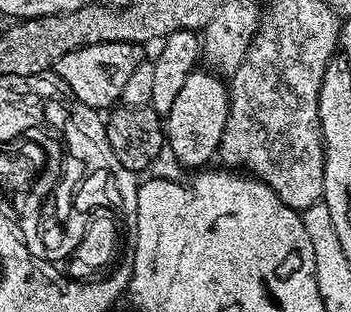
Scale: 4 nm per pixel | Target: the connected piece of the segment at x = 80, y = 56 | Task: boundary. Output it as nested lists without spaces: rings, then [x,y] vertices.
[[[101,42],[81,50],[69,50],[65,58],[55,63],[54,72],[68,83],[70,95],[87,107],[107,110],[123,99],[125,85],[137,66],[145,63],[144,45],[129,42]]]

